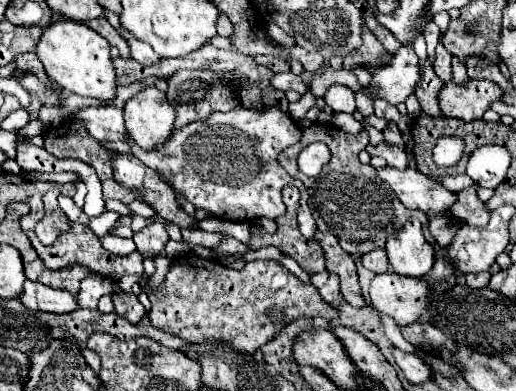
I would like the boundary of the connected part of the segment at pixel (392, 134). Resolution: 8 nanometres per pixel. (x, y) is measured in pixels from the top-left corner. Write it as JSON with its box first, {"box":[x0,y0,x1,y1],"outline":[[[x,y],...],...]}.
{"box":[383,120,405,148],"outline":[[[389,120],[389,122],[387,122],[387,128],[383,130],[383,136],[385,136],[385,140],[387,140],[389,144],[395,144],[395,146],[401,146],[401,148],[405,148],[405,146],[403,146],[401,132],[399,132],[399,128],[397,128],[397,124],[395,124],[393,120]]]}

